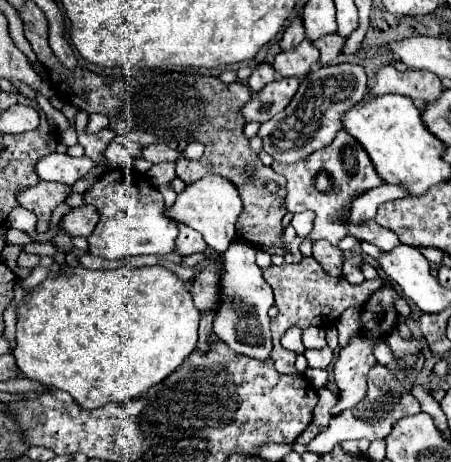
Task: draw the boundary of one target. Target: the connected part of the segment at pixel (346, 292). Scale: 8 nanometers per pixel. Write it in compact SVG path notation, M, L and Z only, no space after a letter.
M304 257L300 263L296 265L270 265L264 271L264 279L270 283L270 287L274 289L274 299L276 299L276 307L280 309L278 317L272 319L272 341L274 341L274 349L272 349L272 361L276 371L280 373L288 373L294 375L298 373L294 369L294 359L296 353L284 349L280 345L280 337L286 333L288 327L292 325L300 325L302 329L308 325L316 325L316 327L326 327L328 319L332 317L332 321L338 321L338 317L348 309L348 307L362 307L364 301L370 297L372 291L376 291L382 285L382 277L376 277L374 281L364 281L360 285L352 285L348 283L344 277L332 277L328 275L320 263L314 257Z

